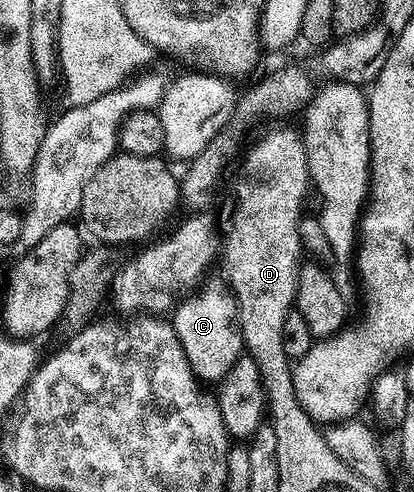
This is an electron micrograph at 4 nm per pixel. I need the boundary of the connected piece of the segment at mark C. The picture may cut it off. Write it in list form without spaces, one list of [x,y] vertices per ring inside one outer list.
[[[206,289],[195,292],[177,305],[171,314],[170,324],[192,369],[192,376],[200,383],[219,383],[245,352],[245,347],[236,315],[236,300],[231,292],[215,293]]]

